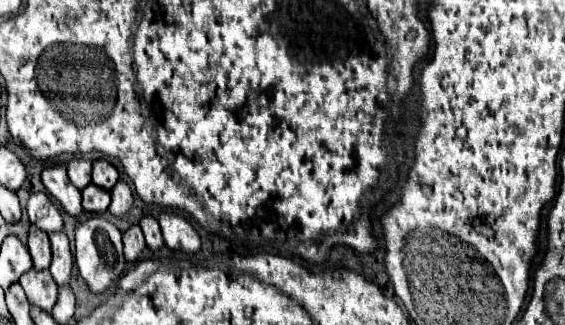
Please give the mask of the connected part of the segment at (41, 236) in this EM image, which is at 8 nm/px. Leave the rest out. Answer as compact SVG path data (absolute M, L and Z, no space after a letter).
M35 227L29 229L29 243L27 243L31 257L33 257L33 267L37 271L49 269L51 265L51 243L49 243L49 235L45 231L39 231Z

